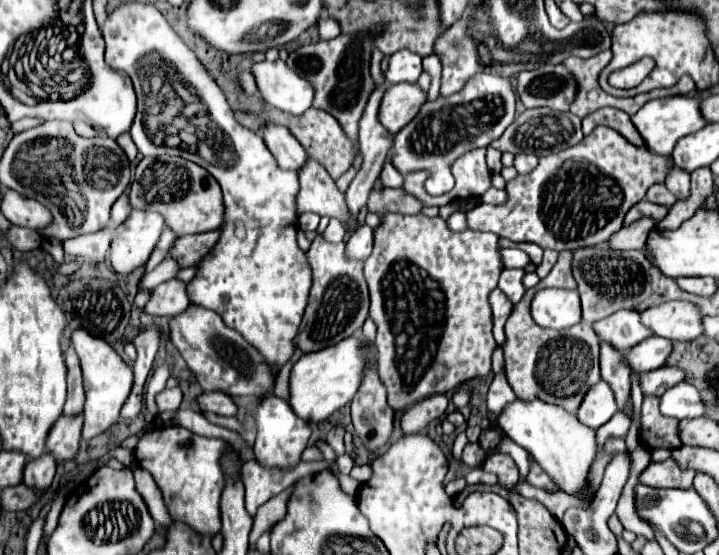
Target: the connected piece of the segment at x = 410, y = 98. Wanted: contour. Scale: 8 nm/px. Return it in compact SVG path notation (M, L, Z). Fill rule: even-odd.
M399 83L399 85L387 85L385 95L379 105L379 123L389 131L397 133L401 131L421 109L421 103L425 103L427 93L419 89L417 83Z

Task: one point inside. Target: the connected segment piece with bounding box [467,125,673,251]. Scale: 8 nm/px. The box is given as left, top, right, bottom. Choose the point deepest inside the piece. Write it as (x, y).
(576, 198)

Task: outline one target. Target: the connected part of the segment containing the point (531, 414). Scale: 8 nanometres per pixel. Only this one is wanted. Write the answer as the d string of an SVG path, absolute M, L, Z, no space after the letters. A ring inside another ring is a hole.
M513 401L509 403L497 423L505 435L509 435L517 445L527 449L533 459L541 465L541 469L553 479L553 483L567 495L585 497L587 505L593 501L593 491L589 485L589 471L593 461L597 459L597 439L595 429L585 427L575 419L573 413L567 413L559 405L551 405L545 401Z

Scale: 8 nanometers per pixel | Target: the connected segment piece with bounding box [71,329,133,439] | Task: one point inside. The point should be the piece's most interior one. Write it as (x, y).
(107, 379)

